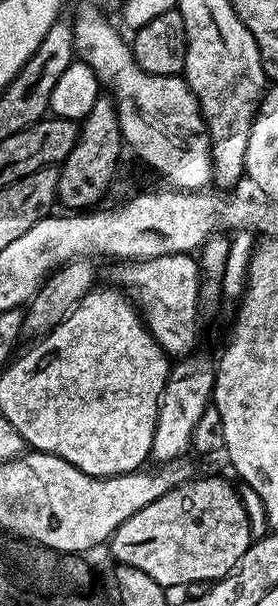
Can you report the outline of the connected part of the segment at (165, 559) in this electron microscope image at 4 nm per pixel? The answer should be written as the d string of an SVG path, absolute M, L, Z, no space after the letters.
M203 476L186 480L178 484L173 490L169 490L157 502L149 502L133 518L125 518L121 526L109 541L111 556L116 565L128 564L137 570L142 570L153 578L164 590L172 590L178 584L199 584L202 580L214 582L219 580L233 566L237 566L237 558L245 554L245 550L252 544L251 520L247 517L247 508L239 497L239 492L227 480L219 476Z

